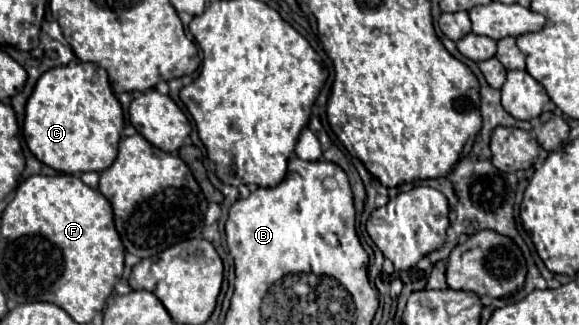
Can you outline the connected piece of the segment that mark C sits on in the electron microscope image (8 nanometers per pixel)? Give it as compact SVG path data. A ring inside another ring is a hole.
M76 62L44 72L26 104L24 140L40 162L58 172L82 174L106 170L118 154L122 130L122 106L112 92L106 70L96 64Z

